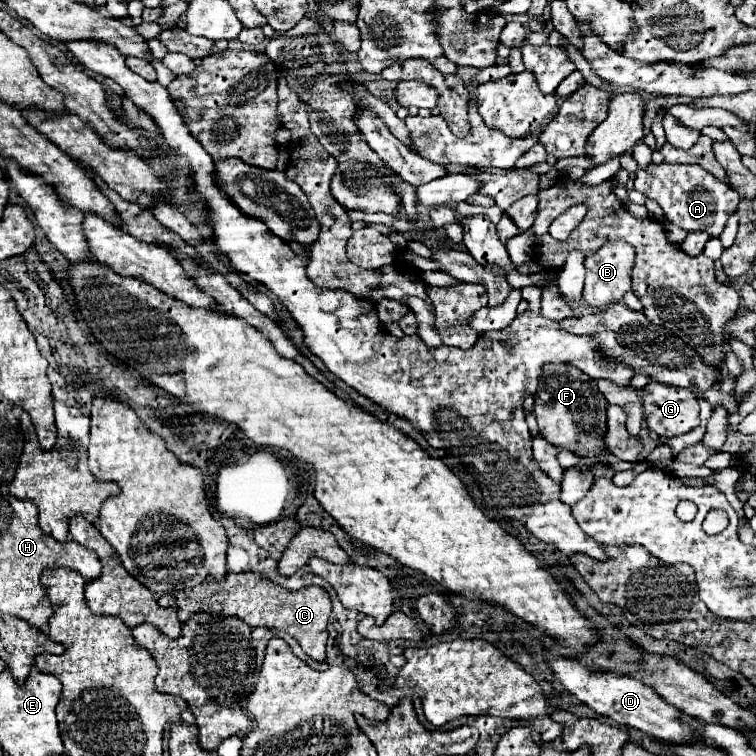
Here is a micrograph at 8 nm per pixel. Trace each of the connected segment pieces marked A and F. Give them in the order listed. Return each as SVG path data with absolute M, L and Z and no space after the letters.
M650 163L646 169L636 171L634 189L658 201L670 223L682 227L686 233L706 231L710 237L720 237L720 233L726 227L728 217L738 209L738 203L740 203L740 195L736 193L736 189L718 181L712 173L704 171L698 165Z
M548 363L542 367L540 385L534 393L534 413L538 419L538 429L544 439L560 449L570 449L578 457L588 457L594 461L604 461L610 453L604 449L606 433L606 399L598 391L594 379L572 365Z

